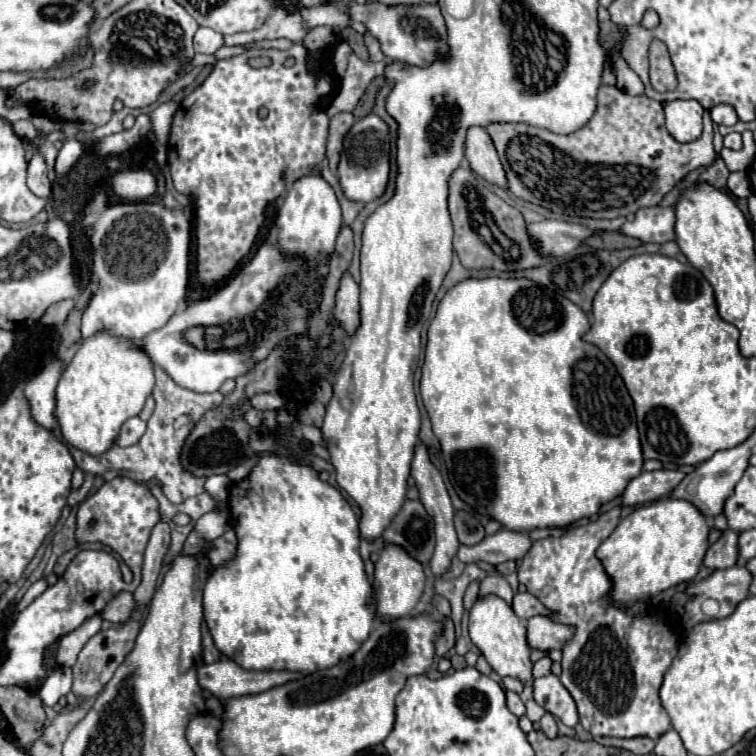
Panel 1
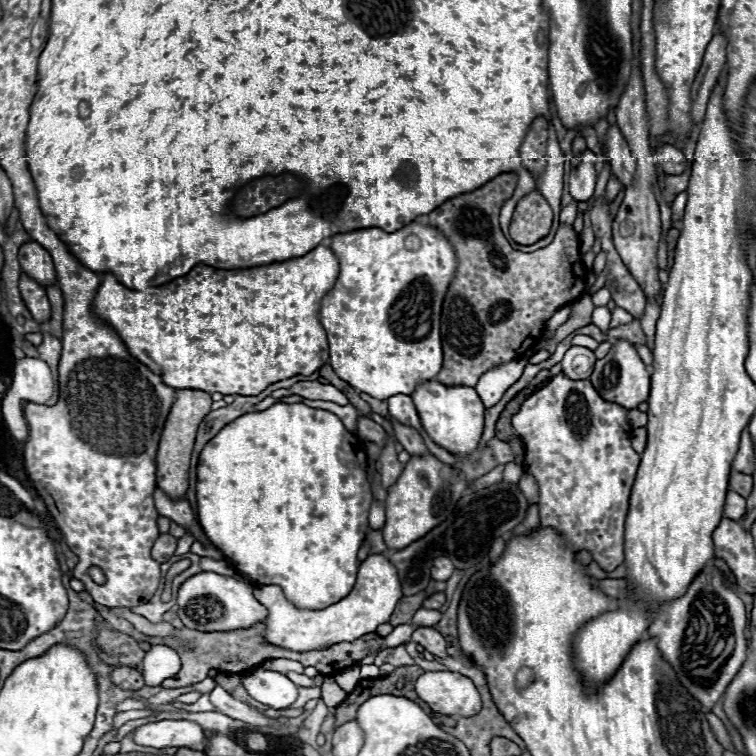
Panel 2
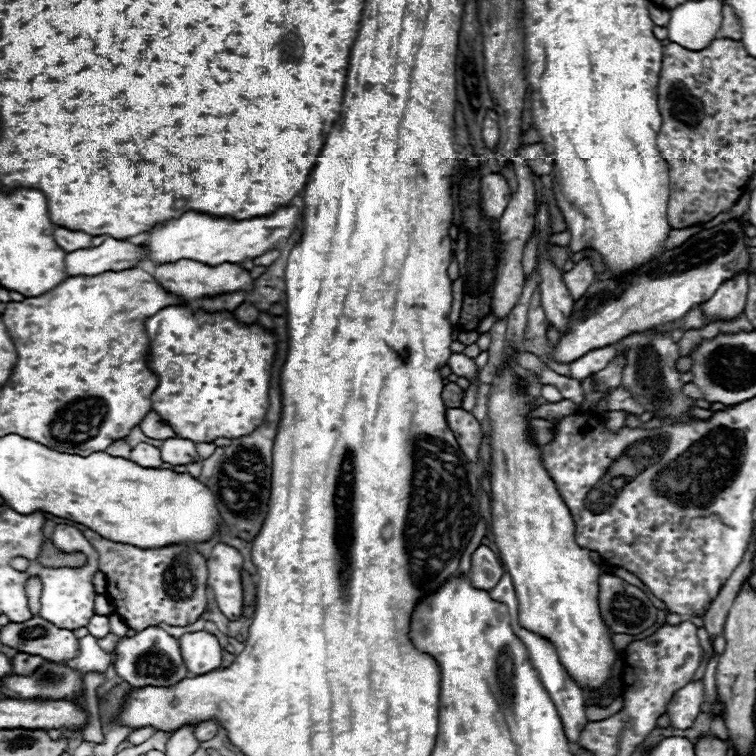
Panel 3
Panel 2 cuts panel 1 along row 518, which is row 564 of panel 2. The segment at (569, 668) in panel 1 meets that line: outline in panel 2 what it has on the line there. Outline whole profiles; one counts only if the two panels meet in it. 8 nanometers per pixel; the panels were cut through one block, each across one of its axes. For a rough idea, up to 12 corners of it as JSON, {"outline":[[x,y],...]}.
{"outline":[[558,374],[512,416],[540,526],[624,562],[640,454],[624,410]]}

